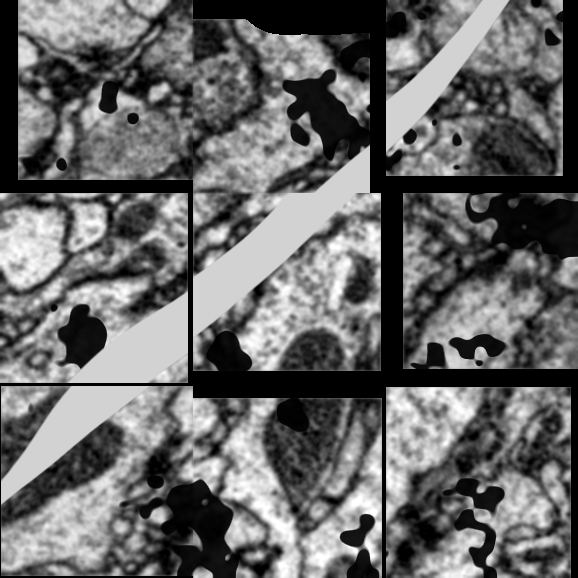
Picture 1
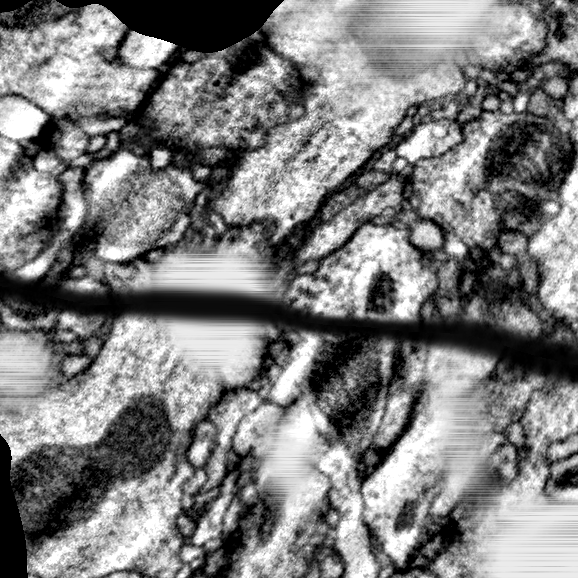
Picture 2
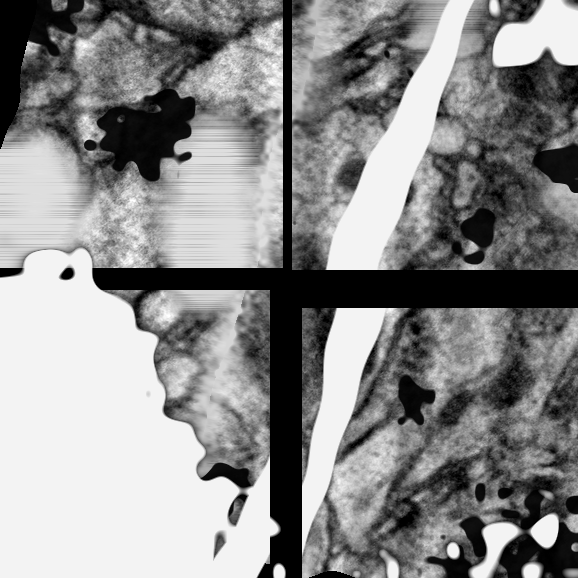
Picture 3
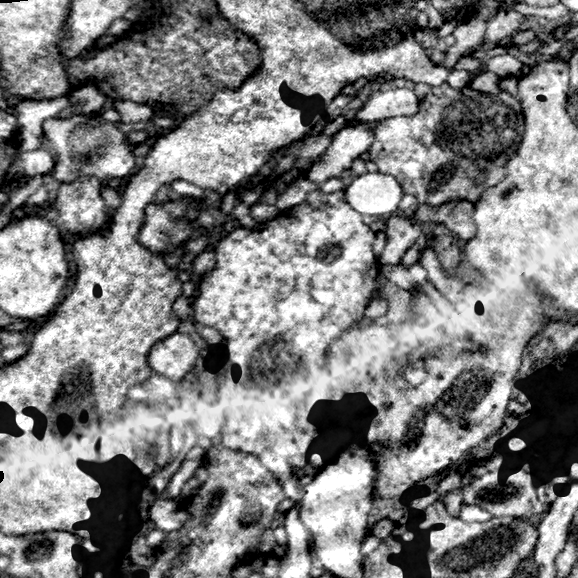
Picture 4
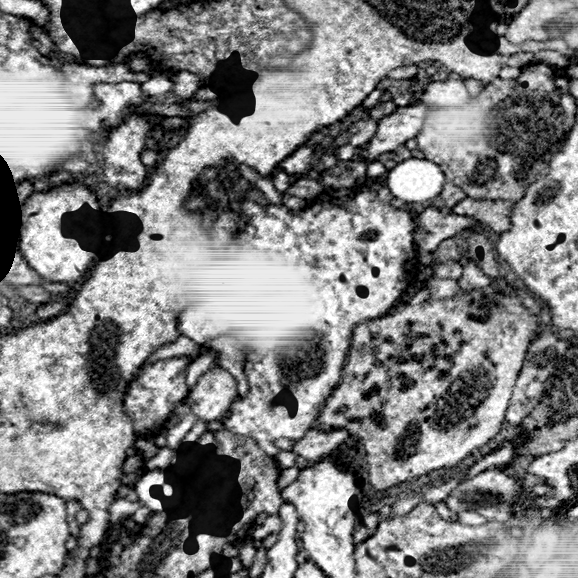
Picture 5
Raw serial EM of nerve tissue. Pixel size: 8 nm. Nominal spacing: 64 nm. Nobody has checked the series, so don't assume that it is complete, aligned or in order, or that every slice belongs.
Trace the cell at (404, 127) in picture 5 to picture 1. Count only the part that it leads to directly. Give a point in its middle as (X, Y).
(371, 198)

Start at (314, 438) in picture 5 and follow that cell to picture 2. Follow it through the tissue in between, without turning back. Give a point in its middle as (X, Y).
(395, 424)

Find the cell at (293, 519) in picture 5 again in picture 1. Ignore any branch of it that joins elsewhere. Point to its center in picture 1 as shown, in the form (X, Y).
(302, 348)

